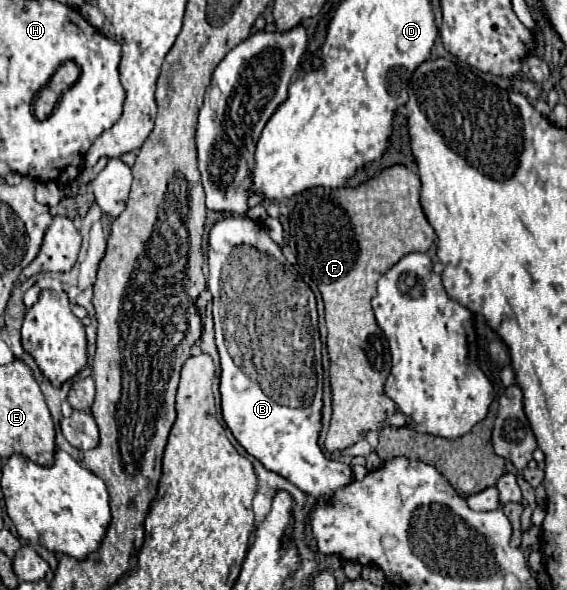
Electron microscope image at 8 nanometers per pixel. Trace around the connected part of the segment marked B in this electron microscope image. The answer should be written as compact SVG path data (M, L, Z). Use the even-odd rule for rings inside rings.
M223 217L213 223L209 237L207 289L213 295L215 343L221 361L219 393L223 419L239 445L259 459L265 469L289 479L303 493L325 499L335 489L349 485L353 475L349 465L327 459L317 445L323 413L323 367L315 295L309 285L295 283L295 267L285 259L279 245L265 235L259 221L253 221L251 217Z

